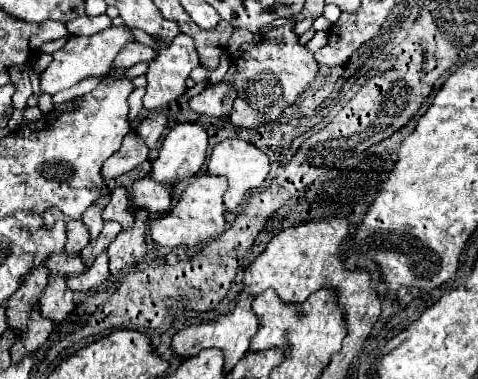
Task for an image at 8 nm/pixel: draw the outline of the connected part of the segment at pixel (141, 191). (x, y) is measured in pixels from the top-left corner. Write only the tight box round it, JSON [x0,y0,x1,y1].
[131,176,171,214]

